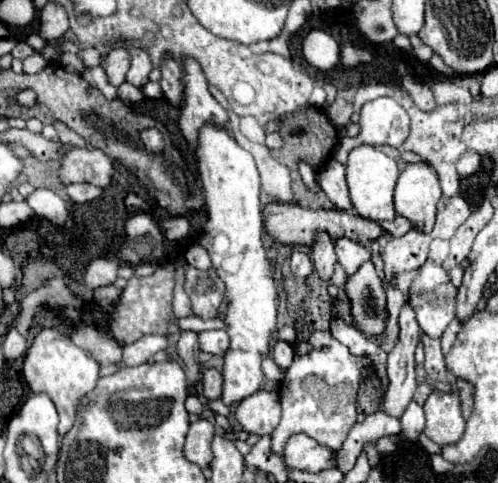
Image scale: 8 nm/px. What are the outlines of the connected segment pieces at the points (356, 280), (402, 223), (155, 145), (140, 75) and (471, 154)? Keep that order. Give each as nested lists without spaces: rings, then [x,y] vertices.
[[[372,262],[362,264],[354,276],[348,276],[346,292],[360,330],[380,336],[386,324],[386,294]]]
[[[396,216],[394,220],[384,222],[384,224],[380,224],[380,226],[382,226],[386,232],[390,232],[392,238],[396,238],[396,236],[404,236],[406,232],[412,230],[412,222],[410,222],[408,218],[404,218],[404,216]]]
[[[146,130],[146,134],[142,136],[142,142],[144,142],[146,150],[154,152],[154,154],[162,152],[162,148],[164,148],[164,138],[158,130]]]
[[[128,48],[130,56],[132,56],[132,66],[128,70],[126,82],[142,88],[144,84],[148,84],[148,76],[152,72],[152,62],[150,56],[146,52],[142,52],[140,48]]]
[[[468,150],[468,152],[464,152],[464,154],[460,156],[458,164],[456,164],[456,168],[458,168],[458,174],[460,174],[462,178],[466,178],[466,176],[474,174],[474,172],[480,168],[480,162],[482,162],[482,158],[480,158],[480,154],[476,154],[474,150]]]

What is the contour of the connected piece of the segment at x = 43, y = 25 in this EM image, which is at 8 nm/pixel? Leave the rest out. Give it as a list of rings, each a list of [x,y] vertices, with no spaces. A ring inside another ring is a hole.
[[[48,2],[40,12],[40,36],[48,42],[54,42],[60,40],[66,30],[68,30],[66,8],[56,2]]]

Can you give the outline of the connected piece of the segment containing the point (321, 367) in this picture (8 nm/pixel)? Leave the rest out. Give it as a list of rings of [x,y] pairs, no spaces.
[[[312,332],[310,340],[312,352],[306,356],[296,356],[292,366],[286,372],[286,378],[280,382],[280,400],[282,400],[282,420],[272,432],[272,452],[283,455],[287,440],[292,434],[303,432],[314,438],[320,446],[328,448],[330,452],[338,452],[342,442],[346,440],[348,432],[356,424],[356,392],[362,380],[364,368],[370,368],[368,358],[358,358],[348,352],[344,344],[340,344],[330,332]]]

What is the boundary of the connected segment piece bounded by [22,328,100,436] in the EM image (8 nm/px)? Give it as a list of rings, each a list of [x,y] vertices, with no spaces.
[[[44,328],[34,338],[32,346],[28,348],[22,372],[24,372],[24,378],[32,392],[44,392],[56,404],[56,410],[60,414],[58,432],[60,432],[60,436],[64,436],[74,426],[80,400],[94,390],[94,386],[100,378],[100,364],[84,348],[76,346],[66,334]]]

